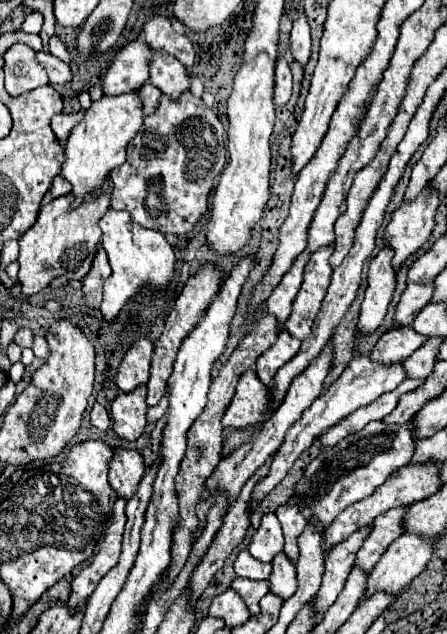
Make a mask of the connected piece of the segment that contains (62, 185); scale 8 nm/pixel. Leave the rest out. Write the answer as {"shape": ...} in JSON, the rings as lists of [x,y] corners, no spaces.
{"shape":[[[57,175],[55,181],[53,181],[53,187],[51,187],[49,193],[45,195],[45,199],[55,199],[55,197],[59,197],[59,195],[67,195],[69,191],[71,191],[71,185],[69,185],[61,175]]]}

